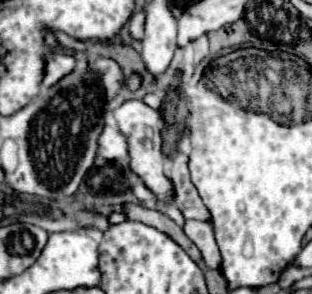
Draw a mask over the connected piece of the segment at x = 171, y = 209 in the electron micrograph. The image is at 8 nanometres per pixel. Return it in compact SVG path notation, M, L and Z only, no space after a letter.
M156 202L156 210L162 210L162 212L168 214L178 226L184 226L184 216L182 216L182 212L178 210L176 204L158 204L158 202Z

